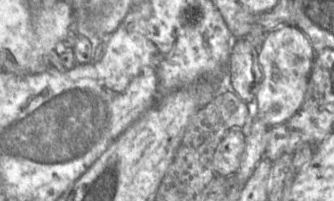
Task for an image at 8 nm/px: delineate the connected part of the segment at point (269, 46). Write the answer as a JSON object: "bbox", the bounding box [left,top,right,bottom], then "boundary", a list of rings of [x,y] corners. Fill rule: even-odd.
{"bbox":[255,25,316,128],"boundary":[[[285,25],[266,33],[259,45],[262,80],[255,98],[255,117],[269,128],[291,118],[303,104],[316,51],[309,38],[296,26]]]}

